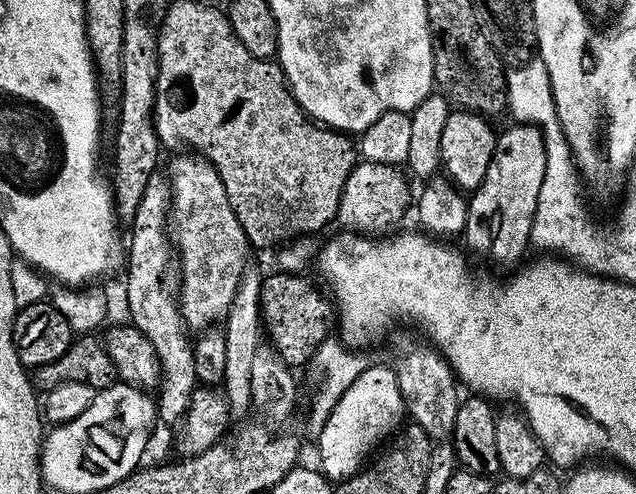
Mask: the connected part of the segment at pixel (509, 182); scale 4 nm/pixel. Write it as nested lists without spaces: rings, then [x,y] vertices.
[[[511,123],[511,128],[499,135],[492,162],[484,182],[469,197],[466,206],[464,241],[478,256],[487,256],[494,264],[517,265],[526,248],[531,247],[530,231],[536,218],[536,202],[540,186],[544,186],[544,138],[532,124]]]

